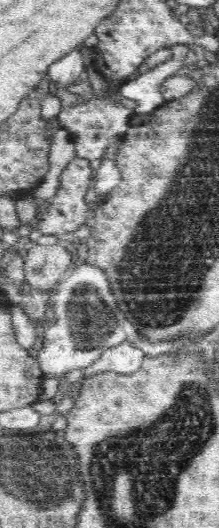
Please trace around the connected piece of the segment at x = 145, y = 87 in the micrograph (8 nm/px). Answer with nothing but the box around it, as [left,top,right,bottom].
[117,44,189,114]

